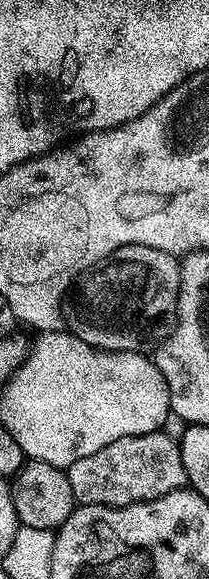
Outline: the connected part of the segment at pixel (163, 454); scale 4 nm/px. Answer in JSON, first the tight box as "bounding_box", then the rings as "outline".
{"bounding_box":[66,432,188,506],"outline":[[[162,432],[122,436],[122,440],[106,444],[94,456],[82,456],[82,460],[67,467],[66,473],[81,506],[134,506],[188,486],[180,443]]]}

